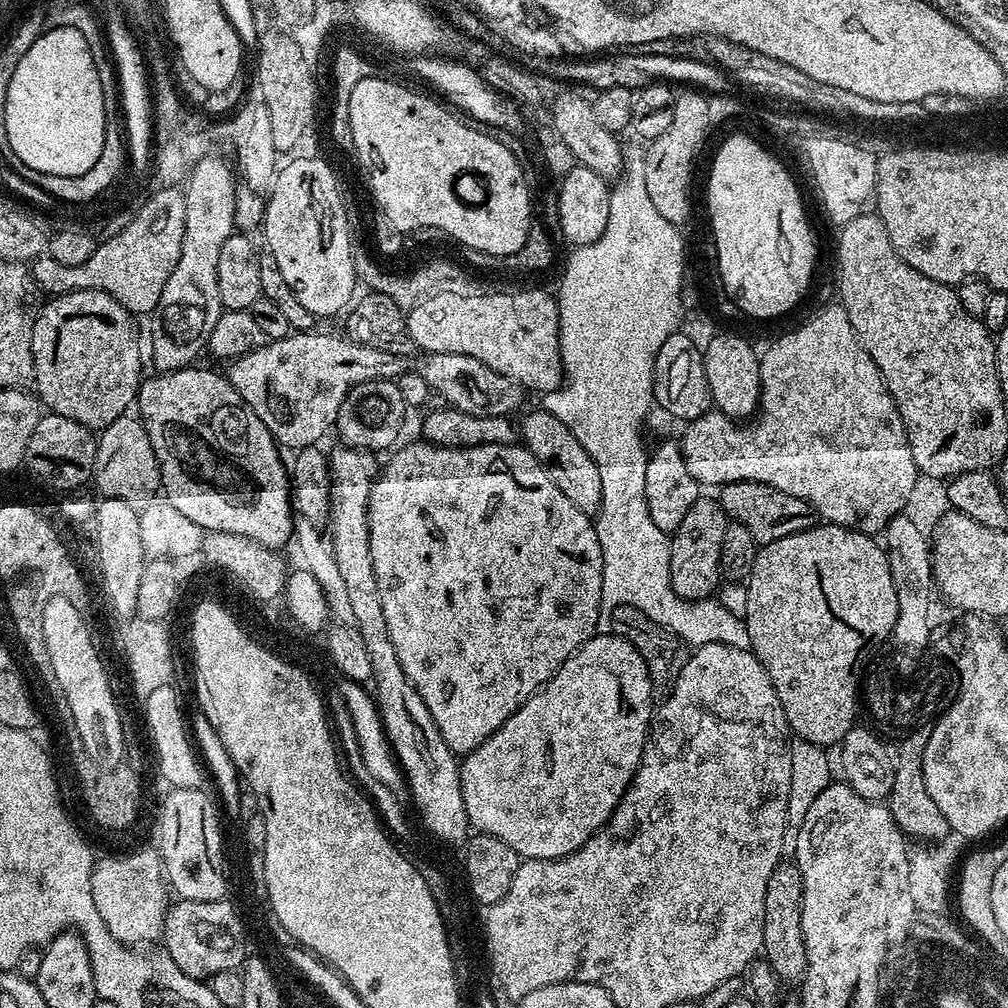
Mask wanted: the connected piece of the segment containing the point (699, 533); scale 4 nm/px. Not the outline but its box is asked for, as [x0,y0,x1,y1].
[670,495,729,600]

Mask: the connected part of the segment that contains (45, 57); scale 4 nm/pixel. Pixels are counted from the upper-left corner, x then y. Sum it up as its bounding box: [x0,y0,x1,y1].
[5,26,100,172]

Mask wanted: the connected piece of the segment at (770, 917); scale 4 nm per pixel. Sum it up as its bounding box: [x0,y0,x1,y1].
[762,862,806,982]

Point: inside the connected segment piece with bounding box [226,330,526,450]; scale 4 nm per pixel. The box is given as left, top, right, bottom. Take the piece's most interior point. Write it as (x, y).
(297, 384)

